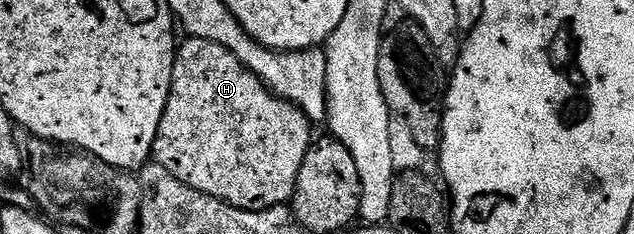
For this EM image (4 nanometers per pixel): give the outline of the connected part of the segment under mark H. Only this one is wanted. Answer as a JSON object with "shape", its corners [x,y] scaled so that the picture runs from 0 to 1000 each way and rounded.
{"shape":[[[301,162],[292,179],[274,239],[271,363],[259,500],[252,500],[252,551],[246,551],[241,692],[259,705],[290,791],[352,850],[368,885],[415,902],[456,872],[464,842],[473,705],[479,705],[479,671],[492,624],[487,500],[418,372],[353,192]]]}

